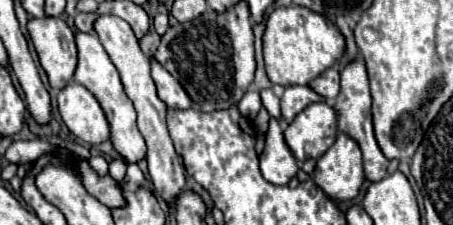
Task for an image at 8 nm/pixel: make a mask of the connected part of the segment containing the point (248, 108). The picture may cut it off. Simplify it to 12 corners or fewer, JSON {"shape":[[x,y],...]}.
{"shape":[[247,91],[237,105],[243,117],[255,119],[261,109],[259,93]]}

